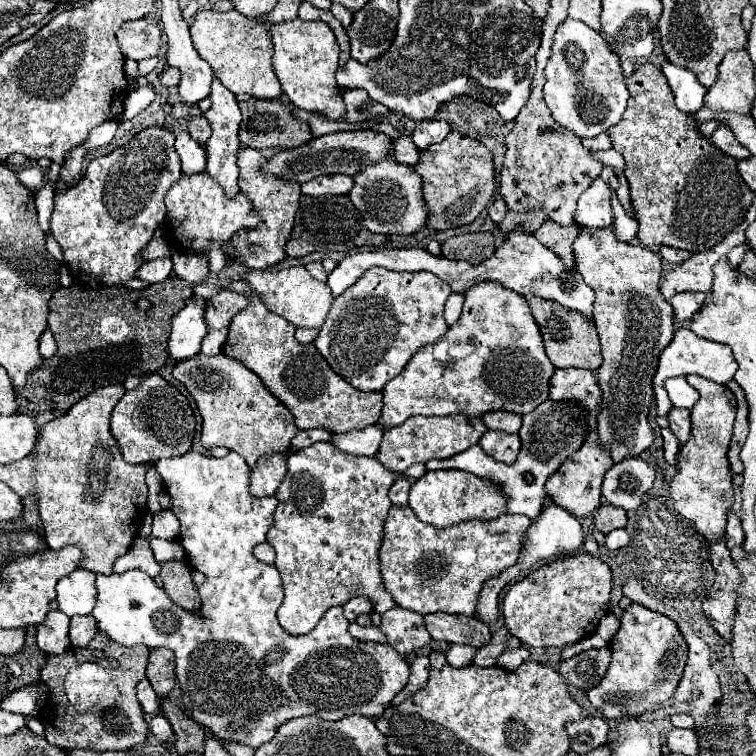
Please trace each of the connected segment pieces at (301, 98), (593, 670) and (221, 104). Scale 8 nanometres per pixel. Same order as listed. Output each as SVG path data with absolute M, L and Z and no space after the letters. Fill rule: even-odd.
M285 21L271 27L273 67L289 101L305 111L325 115L333 121L345 121L345 105L335 81L339 67L339 43L323 21Z
M607 647L589 649L589 651L583 651L583 653L571 657L571 659L563 659L559 663L557 671L571 687L589 691L603 681L609 661L611 661L611 651Z
M217 77L211 83L211 101L213 101L213 105L203 113L212 128L211 137L205 144L207 152L207 169L205 171L207 171L207 175L213 175L213 179L223 187L225 197L235 197L237 189L239 189L239 185L237 185L237 175L239 175L237 151L239 151L241 143L237 137L237 131L239 131L239 123L241 123L241 111L239 111L239 103L237 103L235 95L229 89L225 89Z

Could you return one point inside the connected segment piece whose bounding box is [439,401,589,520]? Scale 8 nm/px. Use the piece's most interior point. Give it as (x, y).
(555, 432)

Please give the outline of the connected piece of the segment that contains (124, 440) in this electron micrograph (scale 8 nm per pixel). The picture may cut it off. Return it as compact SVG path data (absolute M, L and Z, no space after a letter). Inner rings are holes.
M151 373L141 379L141 383L125 391L111 415L111 433L117 439L121 453L127 463L153 463L163 457L183 455L191 451L195 435L195 417L189 401L167 383L161 375Z

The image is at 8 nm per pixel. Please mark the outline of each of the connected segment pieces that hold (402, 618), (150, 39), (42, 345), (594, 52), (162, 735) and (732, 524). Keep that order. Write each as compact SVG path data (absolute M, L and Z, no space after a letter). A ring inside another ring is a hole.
M393 607L381 617L383 619L379 629L385 633L387 645L391 645L401 657L407 659L431 643L431 635L425 629L423 617L419 613L407 611L403 607Z
M147 19L125 21L117 31L119 49L127 59L141 61L153 55L159 55L161 47L161 29Z
M47 329L43 335L41 335L41 341L39 341L39 353L43 359L51 359L53 353L57 353L57 343L55 343L55 337L53 333Z
M567 17L555 31L551 51L553 53L545 67L547 81L543 93L553 119L581 139L597 137L611 125L619 123L627 107L629 91L625 85L621 59L613 55L601 33Z
M153 715L149 721L149 729L151 729L151 735L159 741L171 741L173 739L173 729L163 715Z
M729 513L727 515L727 535L725 535L725 543L727 543L727 547L729 549L733 549L733 547L737 547L737 545L741 545L743 543L743 527L741 527L741 519L739 519L739 515L737 513Z

